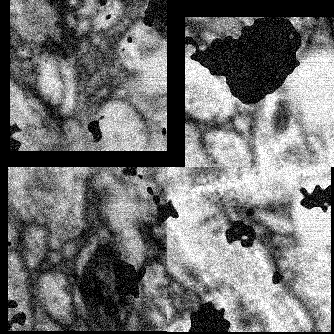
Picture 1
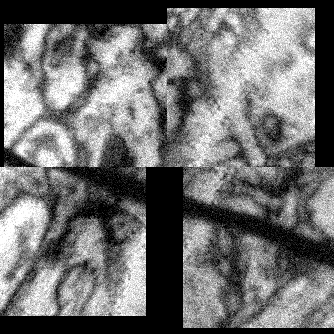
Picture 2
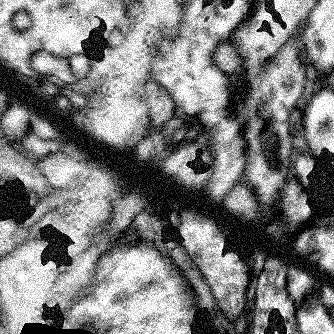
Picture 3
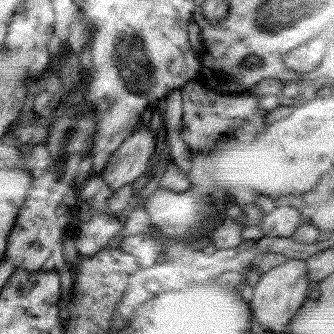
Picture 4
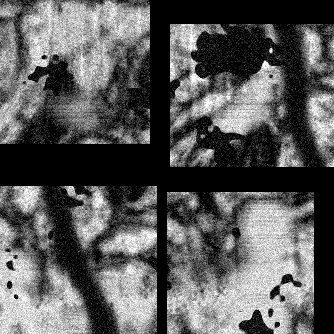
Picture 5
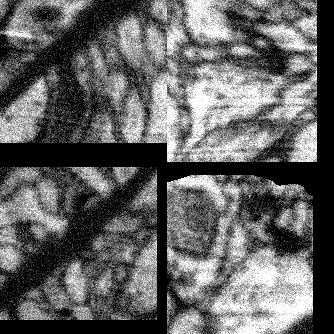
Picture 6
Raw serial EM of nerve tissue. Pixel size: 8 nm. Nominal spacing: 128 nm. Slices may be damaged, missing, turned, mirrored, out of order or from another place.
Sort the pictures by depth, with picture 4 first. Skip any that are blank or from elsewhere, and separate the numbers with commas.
4, 3, 2, 6, 1, 5

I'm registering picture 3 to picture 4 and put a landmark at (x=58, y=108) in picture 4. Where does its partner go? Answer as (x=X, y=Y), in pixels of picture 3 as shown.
(x=283, y=128)

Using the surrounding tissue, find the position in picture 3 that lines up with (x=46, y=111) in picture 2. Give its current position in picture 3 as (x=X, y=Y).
(x=333, y=67)

